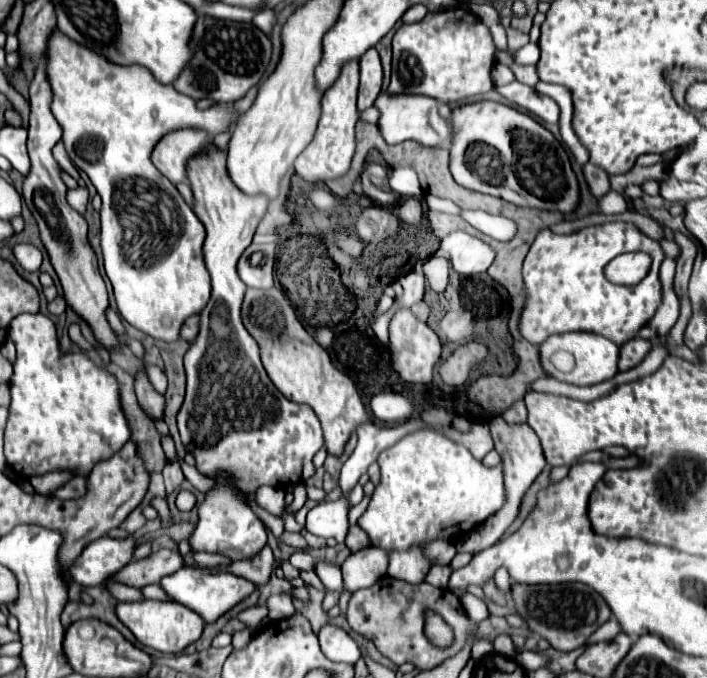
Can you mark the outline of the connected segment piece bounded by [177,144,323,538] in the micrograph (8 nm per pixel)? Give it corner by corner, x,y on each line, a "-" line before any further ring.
211,144
211,152
207,152
207,156
195,156
195,160
187,164
187,180
189,186
193,188
193,210
197,212
197,218
203,222
207,230
203,252
205,252
205,266
211,274
213,292
207,308
201,312
201,332
185,354
187,394
177,414
177,426
185,450
191,452
193,456
201,456
201,474
207,478
209,476
215,478
221,472
229,474
227,480
235,480
237,488
249,496
251,508
257,512
261,522
273,532
275,538
279,538
285,530
283,520
259,508
255,504
253,492
263,484
285,488
309,480
315,474
315,466
311,460
315,452
323,446
323,430
315,412
311,412
307,404
295,404
287,400
271,384
259,358
259,346
253,340
253,336
247,334
241,322
241,302
247,286
241,282
237,274
237,260
243,254
243,250
251,244
255,228
267,210
267,196
247,196
245,192
239,192
239,188
235,188
235,184
231,184
231,178
227,176
227,150
219,150
215,144

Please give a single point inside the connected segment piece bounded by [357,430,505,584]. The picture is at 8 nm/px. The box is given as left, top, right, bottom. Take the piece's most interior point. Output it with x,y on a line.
430,488

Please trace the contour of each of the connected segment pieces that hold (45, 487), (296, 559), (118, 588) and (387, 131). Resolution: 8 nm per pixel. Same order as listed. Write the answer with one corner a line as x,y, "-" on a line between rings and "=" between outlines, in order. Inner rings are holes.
51,472
47,476
33,476
29,482
37,493
51,494
55,488
59,488
69,478
71,478
71,474
67,474
67,472
=
295,552
295,554
291,554
289,562
291,562
297,570
313,570
317,558
313,558
313,556
305,554
305,552
=
109,582
109,584
107,584
107,590
109,590
109,592
111,592
119,602
145,600
145,596
141,594
141,590
131,588
131,586
125,586
125,584
119,584
119,582
=
381,92
379,98
375,100
375,106
379,108
377,126
379,126
381,136
385,138
387,144
399,144
399,142
405,142
405,140
415,140
415,142
419,142
419,144
423,144
423,146
427,146
427,148
447,148
447,152
449,152
449,144
451,144
451,120
442,116
442,104
438,103
437,100
433,100
433,98
429,98
429,96
389,96
389,92

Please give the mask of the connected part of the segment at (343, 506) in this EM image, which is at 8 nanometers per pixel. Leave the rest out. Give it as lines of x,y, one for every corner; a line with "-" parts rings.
341,498
337,502
319,502
307,514
307,530
321,538
335,538
339,544
345,542
349,520
347,520
347,502

